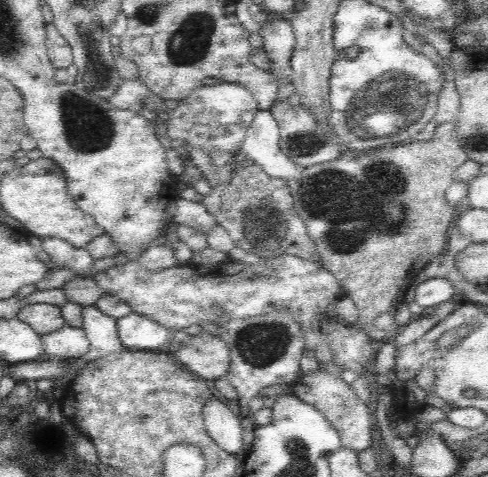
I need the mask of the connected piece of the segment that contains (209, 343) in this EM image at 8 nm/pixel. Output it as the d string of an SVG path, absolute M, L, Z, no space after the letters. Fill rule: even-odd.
M200 330L200 334L182 335L182 346L174 352L181 362L195 376L204 380L218 380L226 377L230 366L230 349L217 335Z

